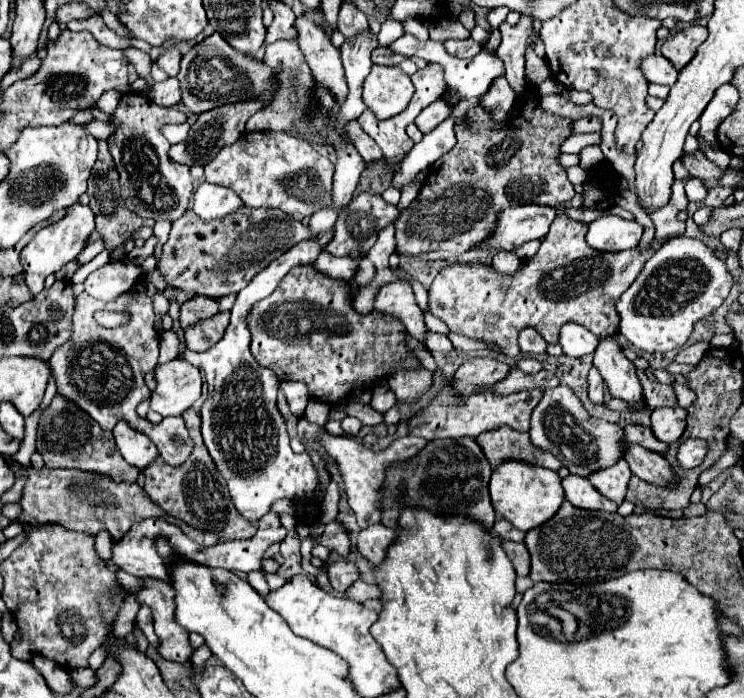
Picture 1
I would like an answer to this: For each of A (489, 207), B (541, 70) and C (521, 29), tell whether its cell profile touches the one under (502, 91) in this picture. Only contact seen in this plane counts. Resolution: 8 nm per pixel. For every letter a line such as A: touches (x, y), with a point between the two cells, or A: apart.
A: touches (492, 114)
B: apart
C: touches (510, 84)

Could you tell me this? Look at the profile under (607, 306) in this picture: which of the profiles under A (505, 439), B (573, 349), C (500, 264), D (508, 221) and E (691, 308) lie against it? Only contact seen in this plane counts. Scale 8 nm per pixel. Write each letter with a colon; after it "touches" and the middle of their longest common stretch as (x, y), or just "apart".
A: apart
B: touches (580, 325)
C: touches (503, 273)
D: touches (549, 228)
E: touches (631, 284)

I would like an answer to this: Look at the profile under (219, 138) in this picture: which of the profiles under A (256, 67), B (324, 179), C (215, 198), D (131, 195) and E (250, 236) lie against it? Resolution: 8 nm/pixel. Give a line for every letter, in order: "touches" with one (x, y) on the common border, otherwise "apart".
A: touches (233, 103)
B: touches (225, 146)
C: apart
D: touches (175, 161)
E: apart

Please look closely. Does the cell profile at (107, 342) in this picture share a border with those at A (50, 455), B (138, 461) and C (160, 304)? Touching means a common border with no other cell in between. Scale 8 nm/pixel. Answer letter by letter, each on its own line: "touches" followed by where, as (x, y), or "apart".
A: touches (84, 410)
B: touches (140, 433)
C: touches (154, 316)

